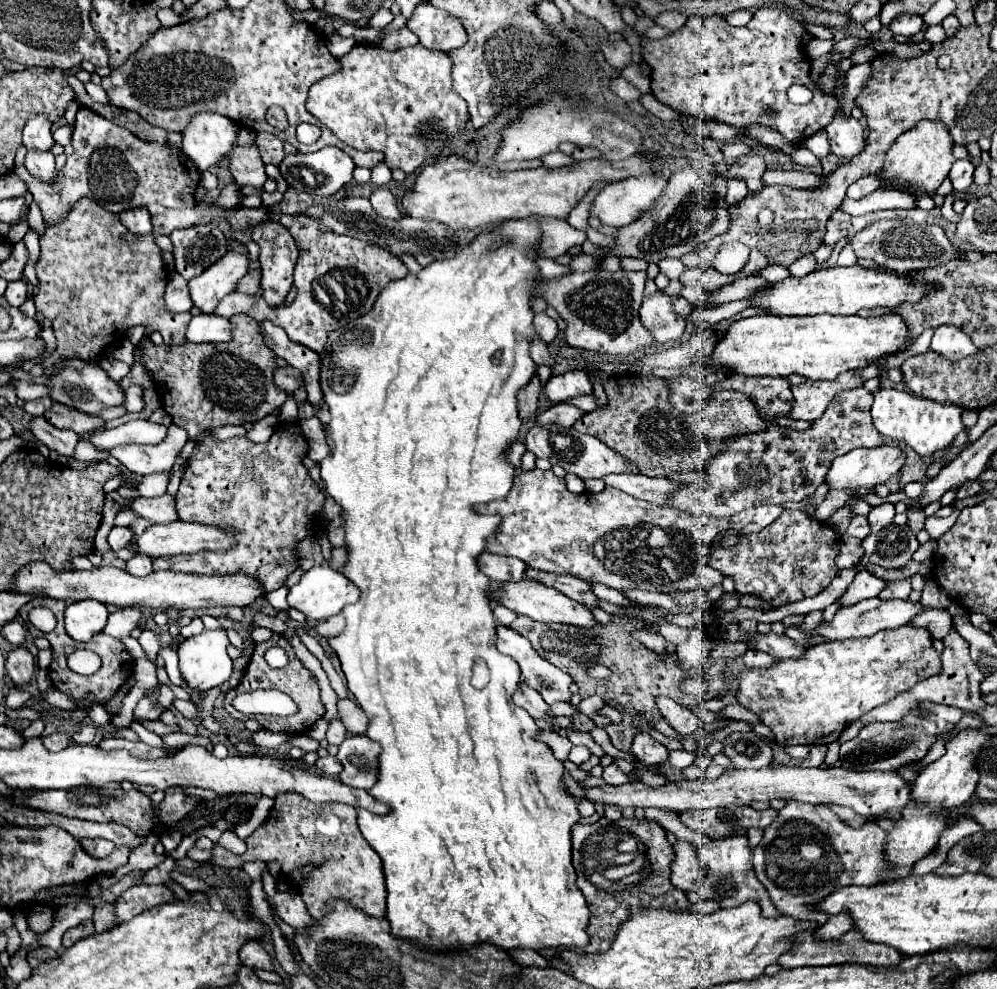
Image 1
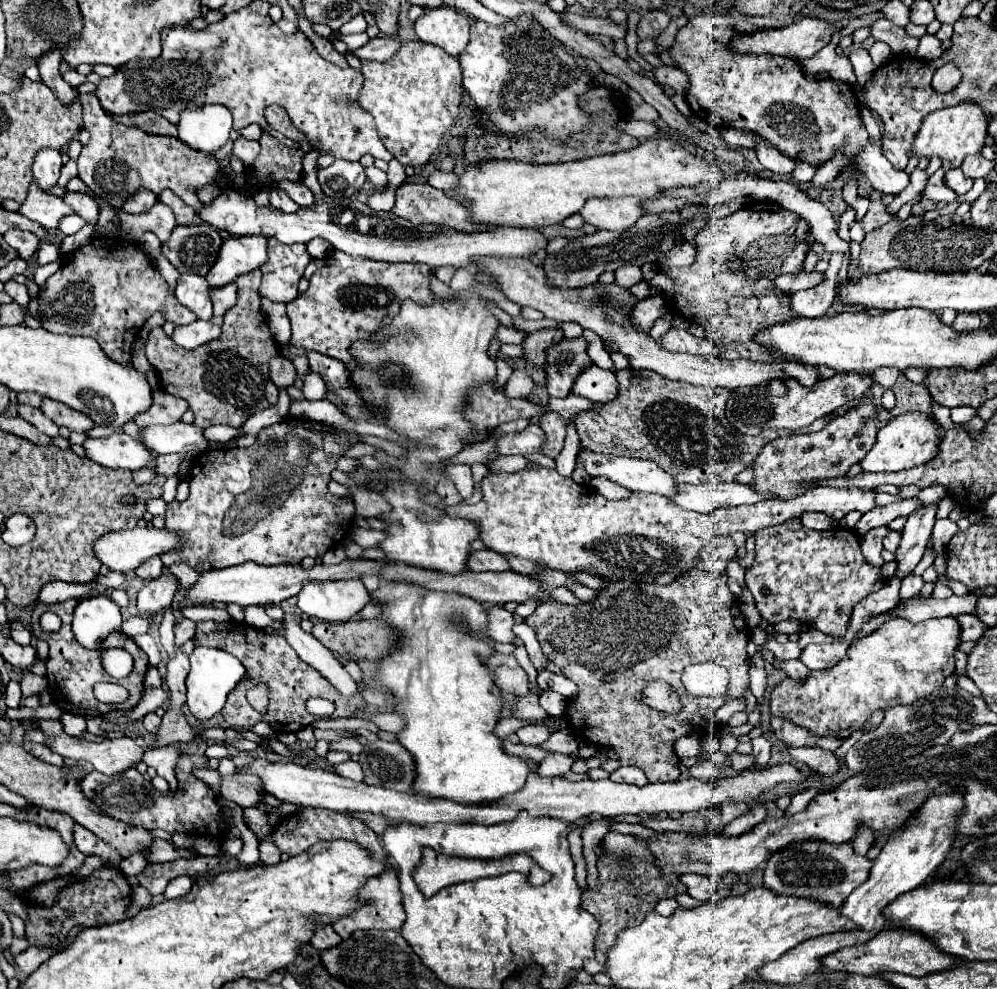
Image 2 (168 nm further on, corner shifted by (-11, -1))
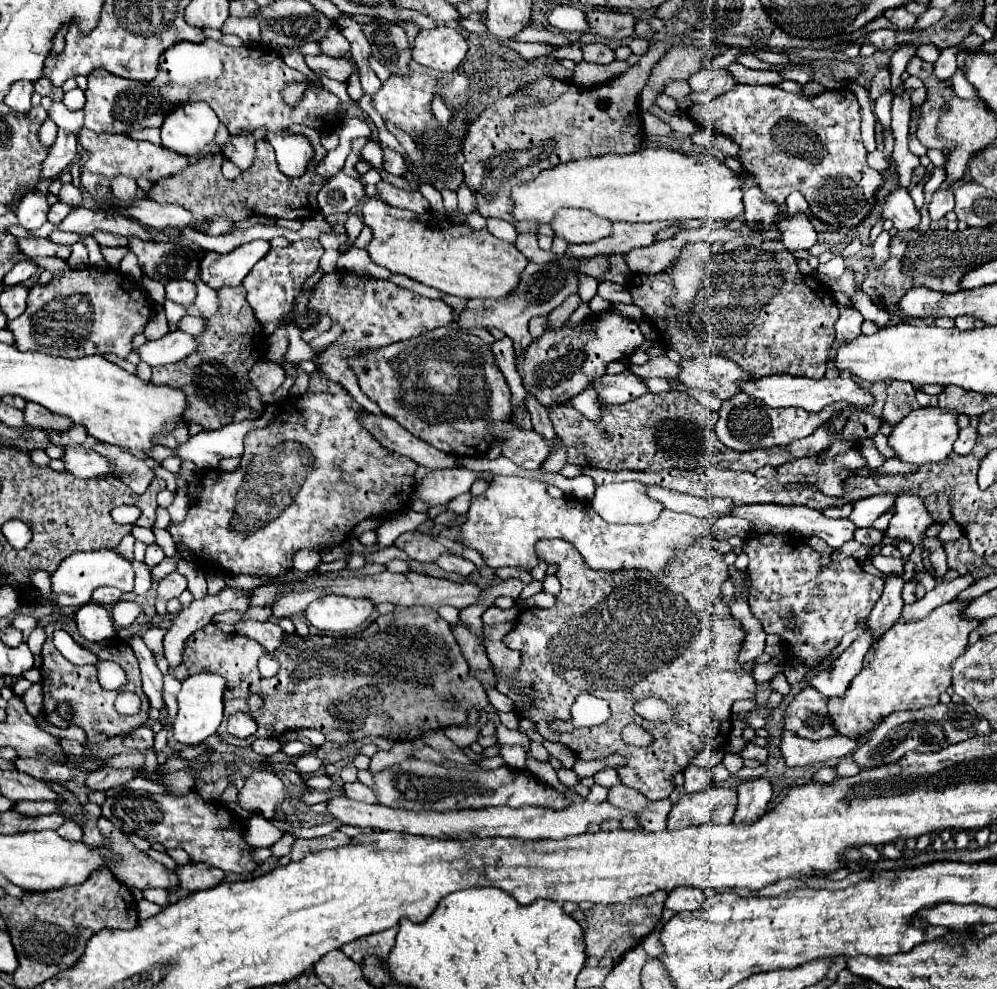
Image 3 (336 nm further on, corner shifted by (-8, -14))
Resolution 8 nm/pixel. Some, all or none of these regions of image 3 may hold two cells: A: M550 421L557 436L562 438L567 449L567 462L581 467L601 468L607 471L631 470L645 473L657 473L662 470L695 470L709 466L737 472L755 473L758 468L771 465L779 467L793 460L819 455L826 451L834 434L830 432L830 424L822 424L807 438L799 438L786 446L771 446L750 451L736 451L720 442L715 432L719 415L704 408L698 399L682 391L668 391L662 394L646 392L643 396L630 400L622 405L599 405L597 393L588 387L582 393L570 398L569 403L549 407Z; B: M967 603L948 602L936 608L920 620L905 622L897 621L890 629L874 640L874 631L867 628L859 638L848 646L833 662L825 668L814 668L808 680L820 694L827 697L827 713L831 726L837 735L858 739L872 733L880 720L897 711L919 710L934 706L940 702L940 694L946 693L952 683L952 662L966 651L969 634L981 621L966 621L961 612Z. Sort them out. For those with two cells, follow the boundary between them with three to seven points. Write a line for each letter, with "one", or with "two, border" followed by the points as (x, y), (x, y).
A: two, border (568, 405), (571, 405), (579, 413), (584, 414), (593, 421), (601, 418), (601, 405)
B: two, border (874, 640), (862, 659), (860, 669), (853, 676), (844, 693), (827, 697)

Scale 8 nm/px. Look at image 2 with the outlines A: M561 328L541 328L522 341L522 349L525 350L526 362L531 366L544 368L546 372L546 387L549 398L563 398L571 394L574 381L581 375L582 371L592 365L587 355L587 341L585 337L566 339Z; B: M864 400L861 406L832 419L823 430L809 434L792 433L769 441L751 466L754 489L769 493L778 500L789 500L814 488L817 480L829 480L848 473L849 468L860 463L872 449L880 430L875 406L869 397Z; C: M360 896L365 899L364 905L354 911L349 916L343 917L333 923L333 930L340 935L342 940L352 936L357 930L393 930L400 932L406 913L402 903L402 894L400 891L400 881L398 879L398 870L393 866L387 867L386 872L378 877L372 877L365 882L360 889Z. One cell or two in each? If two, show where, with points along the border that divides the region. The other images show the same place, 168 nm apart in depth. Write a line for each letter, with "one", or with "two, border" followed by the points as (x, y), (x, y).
A: two, border (563, 337), (545, 351), (544, 368)
B: one
C: one

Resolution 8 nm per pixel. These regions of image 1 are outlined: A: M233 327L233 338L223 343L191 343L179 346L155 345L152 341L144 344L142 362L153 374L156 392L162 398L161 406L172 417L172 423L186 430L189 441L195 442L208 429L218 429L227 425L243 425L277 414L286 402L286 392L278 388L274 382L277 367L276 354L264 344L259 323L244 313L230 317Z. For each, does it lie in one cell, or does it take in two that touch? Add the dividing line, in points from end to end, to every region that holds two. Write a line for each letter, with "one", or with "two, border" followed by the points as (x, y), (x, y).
A: one

